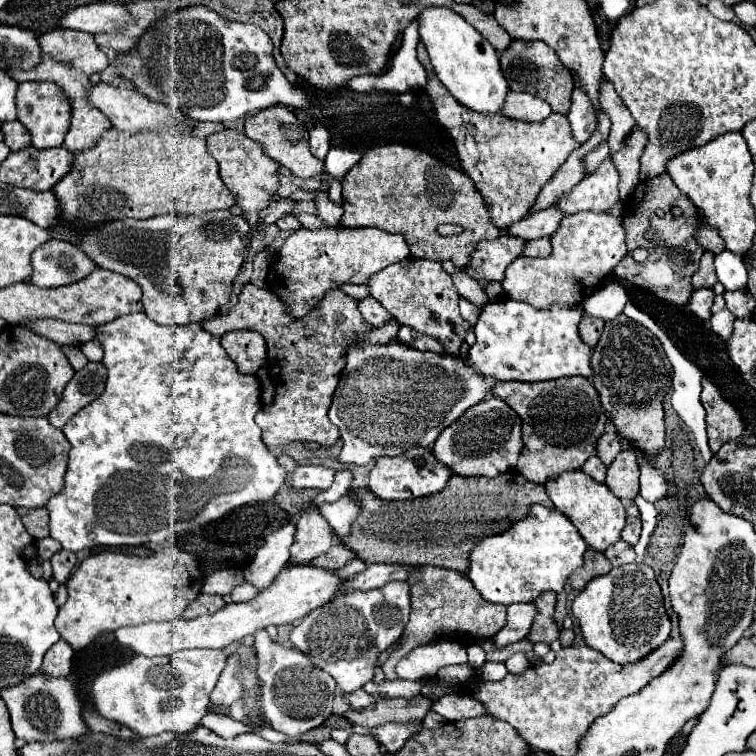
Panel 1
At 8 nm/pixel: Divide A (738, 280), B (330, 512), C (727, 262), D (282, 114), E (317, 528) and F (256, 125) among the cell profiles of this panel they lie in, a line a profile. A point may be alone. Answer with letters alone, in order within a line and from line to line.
A C
B
D F
E

